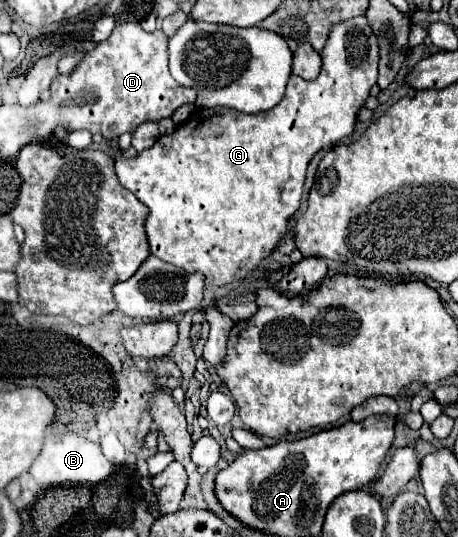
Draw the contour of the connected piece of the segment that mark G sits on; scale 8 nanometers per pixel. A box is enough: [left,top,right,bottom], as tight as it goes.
[115,16,379,288]

